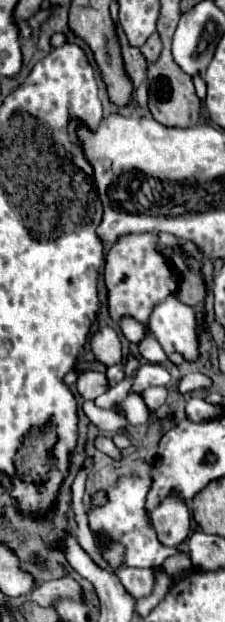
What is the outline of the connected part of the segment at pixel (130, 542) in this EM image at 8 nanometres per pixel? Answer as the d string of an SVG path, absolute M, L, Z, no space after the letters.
M120 476L118 482L106 492L106 502L100 506L94 506L88 512L90 530L96 538L106 536L110 542L118 542L124 546L124 566L132 568L160 568L162 562L176 554L176 548L164 546L154 532L150 512L146 510L146 494L152 488L152 476Z

